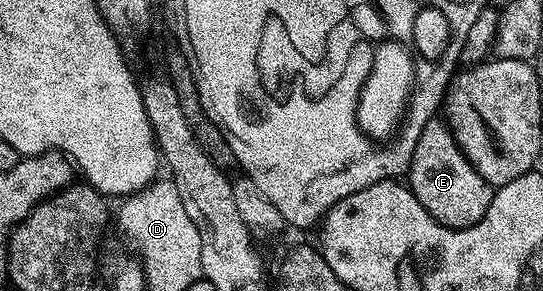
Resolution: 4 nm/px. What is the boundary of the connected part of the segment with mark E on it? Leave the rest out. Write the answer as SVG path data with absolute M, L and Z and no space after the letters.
M441 118L428 120L422 131L417 132L417 137L408 168L408 186L416 201L420 201L426 212L445 227L471 227L479 223L484 213L488 213L495 188L480 177Z

